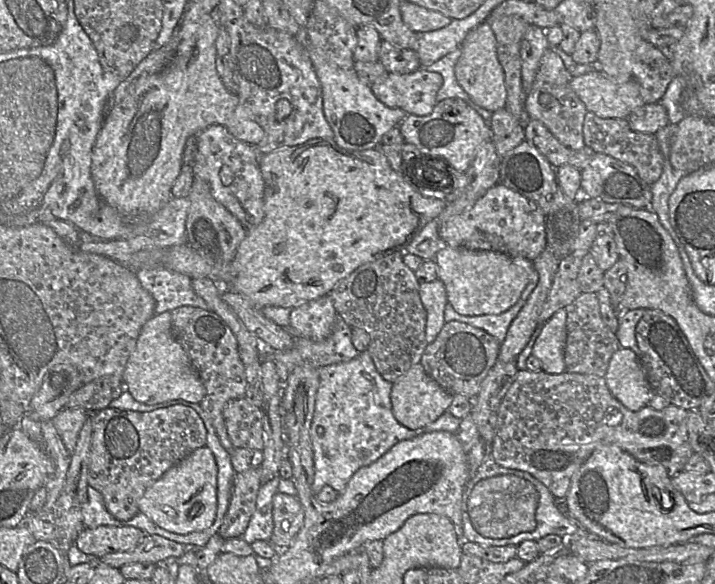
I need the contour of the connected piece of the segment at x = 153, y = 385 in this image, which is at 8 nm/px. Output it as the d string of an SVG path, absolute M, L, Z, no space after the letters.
M171 312L154 315L143 326L121 380L124 389L136 401L147 405L179 399L189 403L201 403L205 396L205 388L198 371L174 337Z

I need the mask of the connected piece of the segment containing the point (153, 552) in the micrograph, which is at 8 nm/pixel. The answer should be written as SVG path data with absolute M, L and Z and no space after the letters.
M153 534L146 535L130 551L110 553L101 558L95 558L95 561L99 560L115 568L135 562L161 564L166 558L180 557L189 550L197 551L199 549L192 549L184 544Z

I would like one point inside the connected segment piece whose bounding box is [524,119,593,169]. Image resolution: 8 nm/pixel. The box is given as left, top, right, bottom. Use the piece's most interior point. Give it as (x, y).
(537, 134)

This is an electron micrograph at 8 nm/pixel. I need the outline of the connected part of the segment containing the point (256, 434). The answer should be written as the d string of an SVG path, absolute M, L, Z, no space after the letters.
M247 396L226 404L223 417L234 448L263 450L263 416L264 411Z

